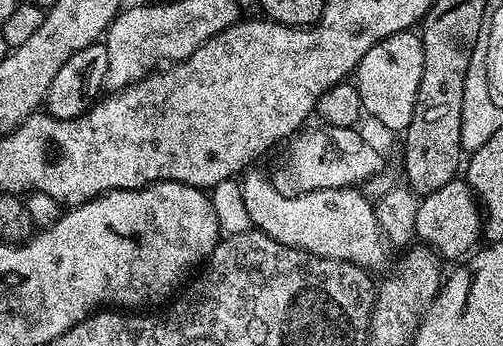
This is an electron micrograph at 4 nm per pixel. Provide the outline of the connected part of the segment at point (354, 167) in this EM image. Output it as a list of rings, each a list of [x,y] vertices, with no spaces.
[[[319,126],[313,132],[301,130],[287,141],[288,160],[284,160],[276,168],[276,173],[271,173],[270,179],[274,187],[284,196],[300,196],[304,192],[313,192],[323,188],[351,188],[363,185],[363,180],[376,176],[383,166],[384,160],[380,152],[364,136],[359,136],[356,128],[334,128]]]

